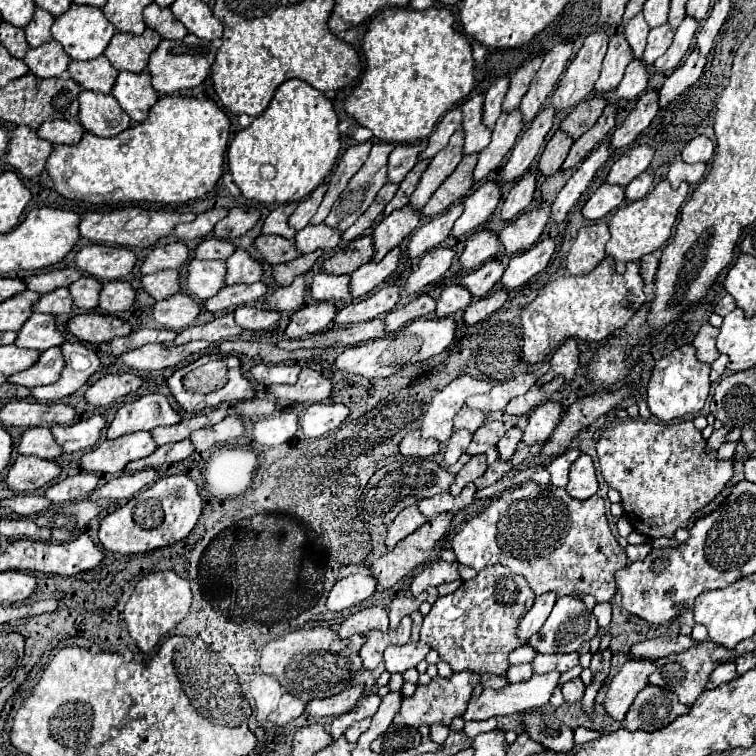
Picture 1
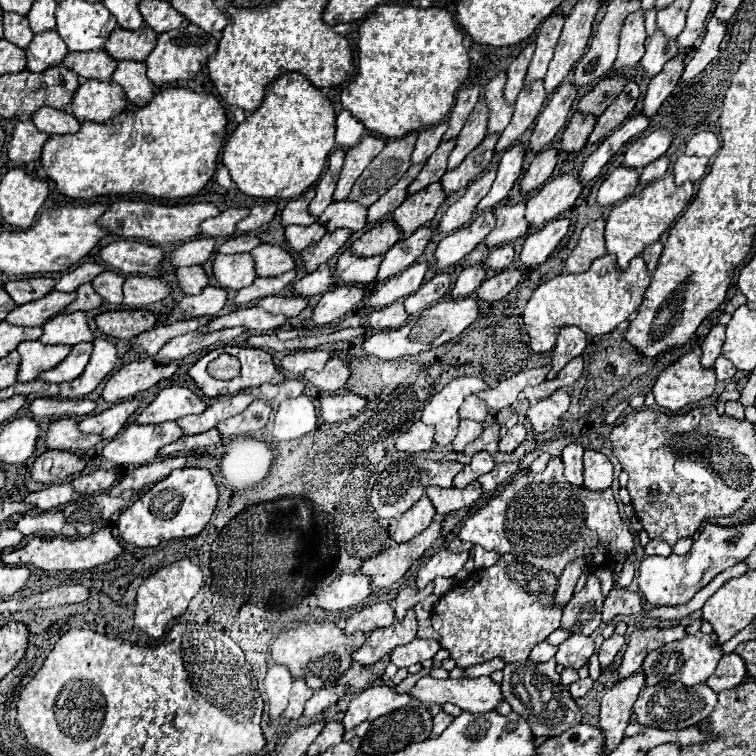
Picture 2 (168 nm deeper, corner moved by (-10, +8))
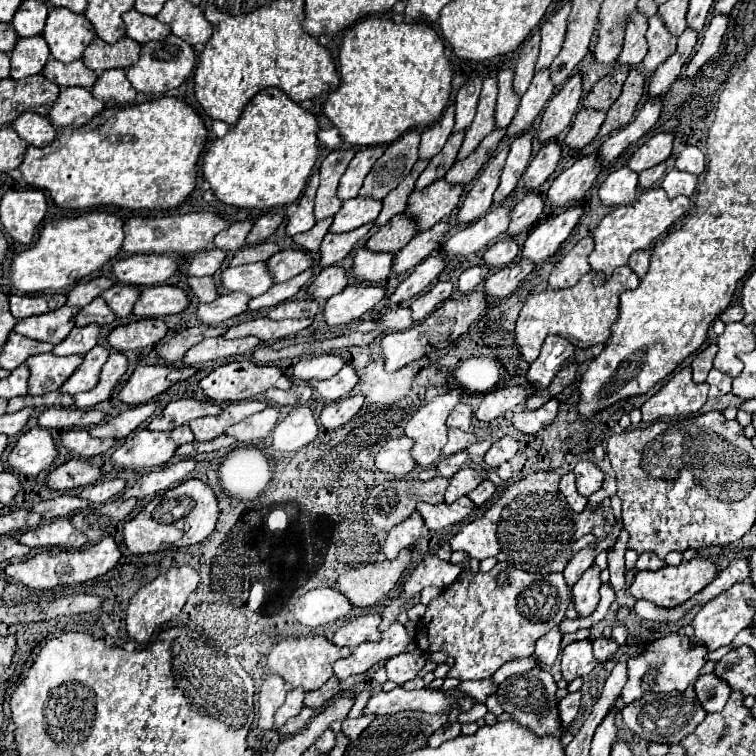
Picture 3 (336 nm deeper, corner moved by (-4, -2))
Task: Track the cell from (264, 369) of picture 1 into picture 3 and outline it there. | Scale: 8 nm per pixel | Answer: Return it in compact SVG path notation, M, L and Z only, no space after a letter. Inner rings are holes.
M322 354L322 356L308 356L302 358L294 366L294 378L296 380L326 380L340 372L344 366L344 358L338 354Z

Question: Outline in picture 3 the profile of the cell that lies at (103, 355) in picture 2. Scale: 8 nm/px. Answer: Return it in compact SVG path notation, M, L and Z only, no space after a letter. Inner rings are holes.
M120 352L110 354L110 362L106 362L106 366L104 366L98 386L94 386L94 390L90 390L90 392L76 394L74 396L74 400L76 400L74 406L76 408L92 408L92 406L108 400L114 386L122 380L126 370L128 370L128 358L124 354L120 354Z

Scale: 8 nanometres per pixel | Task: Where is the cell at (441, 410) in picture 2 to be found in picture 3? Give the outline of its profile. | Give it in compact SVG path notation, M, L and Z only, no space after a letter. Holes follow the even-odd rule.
M454 388L448 394L436 396L432 402L420 406L408 420L404 434L414 440L412 458L420 466L432 466L440 460L440 450L446 444L446 418L454 404L460 402L462 390Z

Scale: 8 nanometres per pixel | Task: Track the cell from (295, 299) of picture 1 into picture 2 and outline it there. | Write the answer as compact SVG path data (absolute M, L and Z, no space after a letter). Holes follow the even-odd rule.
M320 264L318 270L306 274L304 278L300 278L292 284L292 294L294 296L304 296L304 298L318 296L318 294L328 292L332 282L334 282L334 278L332 278L332 272L330 272L328 264Z

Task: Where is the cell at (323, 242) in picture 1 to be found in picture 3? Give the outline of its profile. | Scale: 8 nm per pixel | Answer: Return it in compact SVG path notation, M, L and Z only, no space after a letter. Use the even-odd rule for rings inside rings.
M358 196L354 200L346 200L342 204L342 210L334 214L334 222L330 226L330 232L350 232L356 230L368 222L374 222L382 210L382 200L370 198L370 196Z

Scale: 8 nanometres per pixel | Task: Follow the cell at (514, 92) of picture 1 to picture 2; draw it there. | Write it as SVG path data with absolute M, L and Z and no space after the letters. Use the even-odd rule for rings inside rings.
M550 16L542 22L538 38L536 38L536 50L534 50L532 62L530 62L528 72L526 72L524 86L544 78L546 68L548 68L548 64L552 60L552 54L554 54L554 46L558 42L560 32L562 32L562 24L564 24L562 16Z

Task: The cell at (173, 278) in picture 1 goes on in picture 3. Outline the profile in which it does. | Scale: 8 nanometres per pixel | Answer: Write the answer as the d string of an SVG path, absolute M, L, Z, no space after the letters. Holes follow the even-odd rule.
M202 276L202 278L188 278L188 284L192 288L192 292L196 294L196 298L200 302L214 302L218 298L216 292L216 284L212 276Z

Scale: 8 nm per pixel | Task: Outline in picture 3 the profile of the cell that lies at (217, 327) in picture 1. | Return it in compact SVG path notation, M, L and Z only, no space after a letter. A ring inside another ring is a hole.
M256 318L238 326L228 328L224 338L242 338L242 336L258 336L264 342L268 340L282 340L288 336L298 334L300 330L308 328L314 322L314 318L304 318L304 320L280 320L274 322L270 318Z

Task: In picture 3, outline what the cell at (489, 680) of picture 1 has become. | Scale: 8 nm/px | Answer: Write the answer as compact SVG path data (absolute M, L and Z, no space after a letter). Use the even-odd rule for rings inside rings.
M538 668L526 674L516 674L506 678L506 682L500 684L496 698L504 708L504 712L512 714L514 722L526 726L526 720L528 720L528 728L534 730L536 734L562 734L562 726L558 724L558 700L554 696L556 690L558 688L552 674Z

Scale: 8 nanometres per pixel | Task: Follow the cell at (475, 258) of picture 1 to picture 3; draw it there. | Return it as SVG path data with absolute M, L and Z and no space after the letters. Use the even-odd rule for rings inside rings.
M528 192L512 210L512 220L506 236L518 236L520 232L524 232L540 218L542 212L544 212L544 198L540 196L540 192Z

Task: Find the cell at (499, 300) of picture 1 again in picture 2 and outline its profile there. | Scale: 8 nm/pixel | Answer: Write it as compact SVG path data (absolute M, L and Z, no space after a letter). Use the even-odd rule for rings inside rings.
M506 268L504 272L500 274L494 274L492 278L488 278L480 288L478 288L478 298L486 304L492 304L492 302L498 302L502 300L504 296L508 296L508 292L518 284L522 276L522 270L520 268Z

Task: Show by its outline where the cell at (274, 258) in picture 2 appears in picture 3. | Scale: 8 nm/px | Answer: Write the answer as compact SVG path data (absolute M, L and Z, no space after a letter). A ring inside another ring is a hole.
M284 250L274 254L274 258L270 258L266 264L270 266L270 272L274 274L274 282L286 282L298 276L300 272L308 270L314 264L314 260L304 250Z

